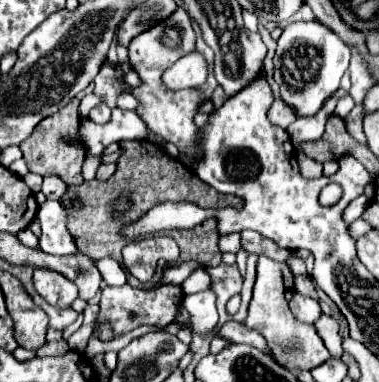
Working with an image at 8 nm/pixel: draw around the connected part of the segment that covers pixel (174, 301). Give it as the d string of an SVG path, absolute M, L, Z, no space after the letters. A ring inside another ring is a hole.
M128 283L123 286L106 286L102 290L100 314L98 314L96 322L94 322L92 336L98 338L100 326L108 324L108 322L110 322L114 338L118 338L118 336L122 336L122 334L126 334L126 332L130 332L134 328L140 328L144 324L164 328L164 326L168 326L168 324L172 324L176 320L176 308L180 306L182 298L184 298L182 284L164 284L162 288L150 291L138 290L138 288L133 288Z

